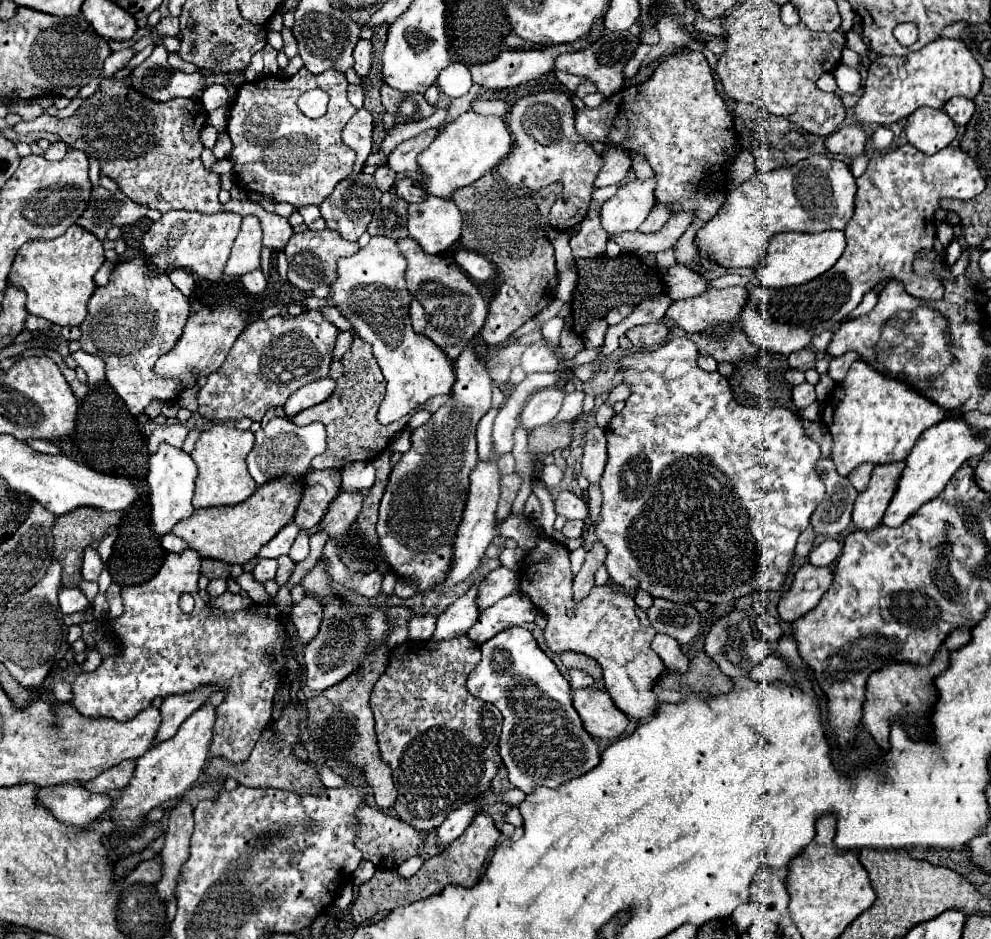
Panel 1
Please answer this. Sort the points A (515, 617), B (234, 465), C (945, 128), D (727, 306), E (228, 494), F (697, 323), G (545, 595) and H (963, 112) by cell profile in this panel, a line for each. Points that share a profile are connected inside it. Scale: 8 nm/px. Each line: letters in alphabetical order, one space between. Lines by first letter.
A
B E
C
D F
G
H

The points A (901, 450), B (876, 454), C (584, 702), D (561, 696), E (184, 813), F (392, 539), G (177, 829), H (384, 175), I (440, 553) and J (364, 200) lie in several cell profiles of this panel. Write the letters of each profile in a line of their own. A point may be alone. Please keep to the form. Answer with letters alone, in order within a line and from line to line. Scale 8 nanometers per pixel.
A B
C
D
E G
F I
H
J

